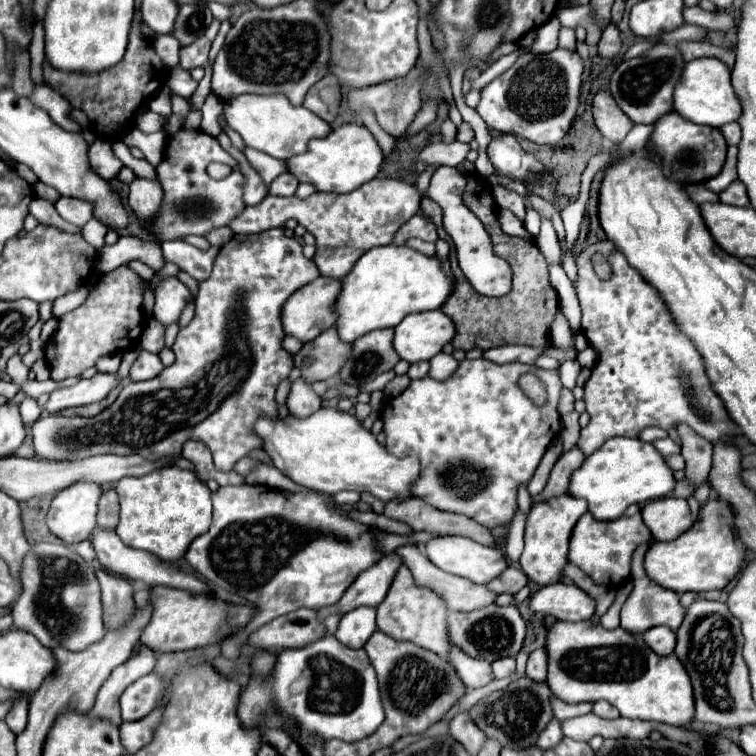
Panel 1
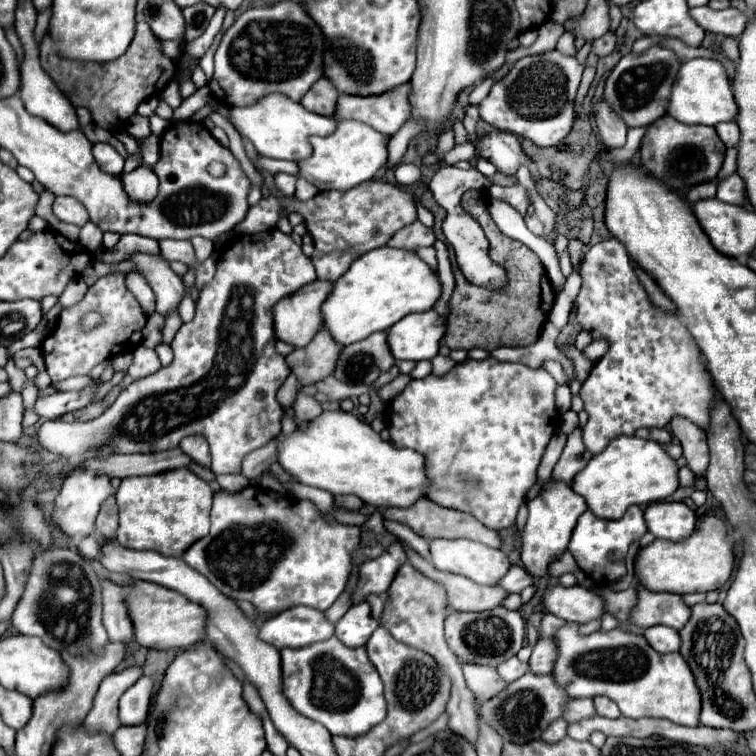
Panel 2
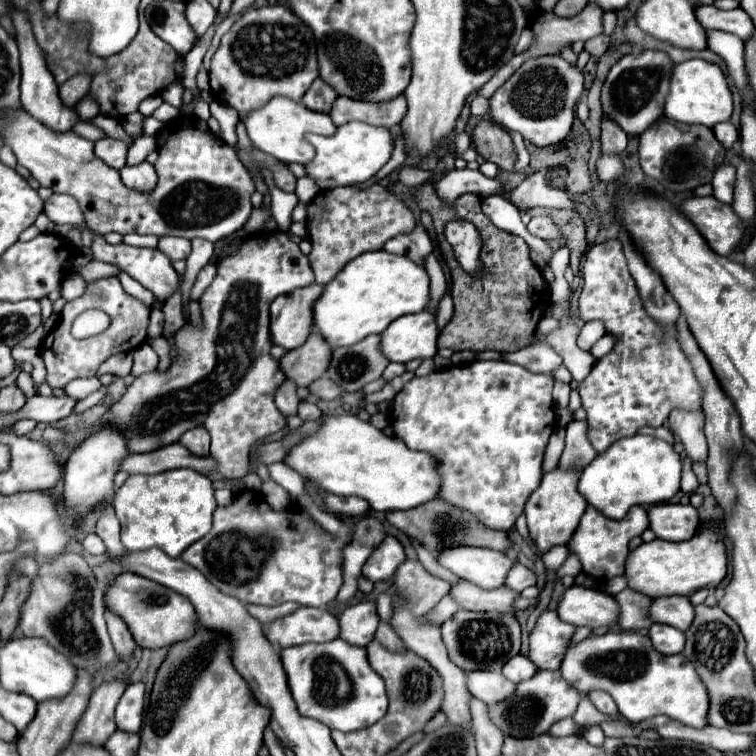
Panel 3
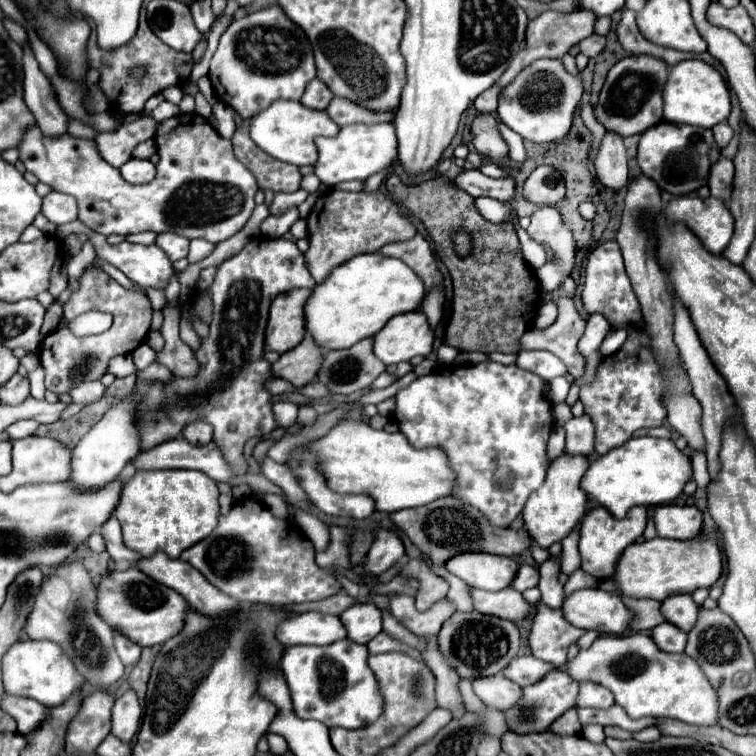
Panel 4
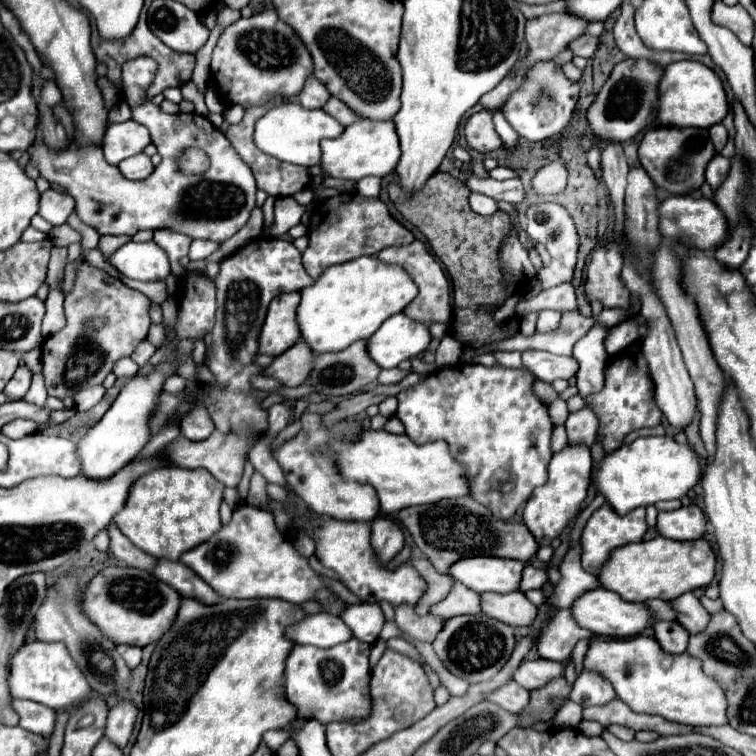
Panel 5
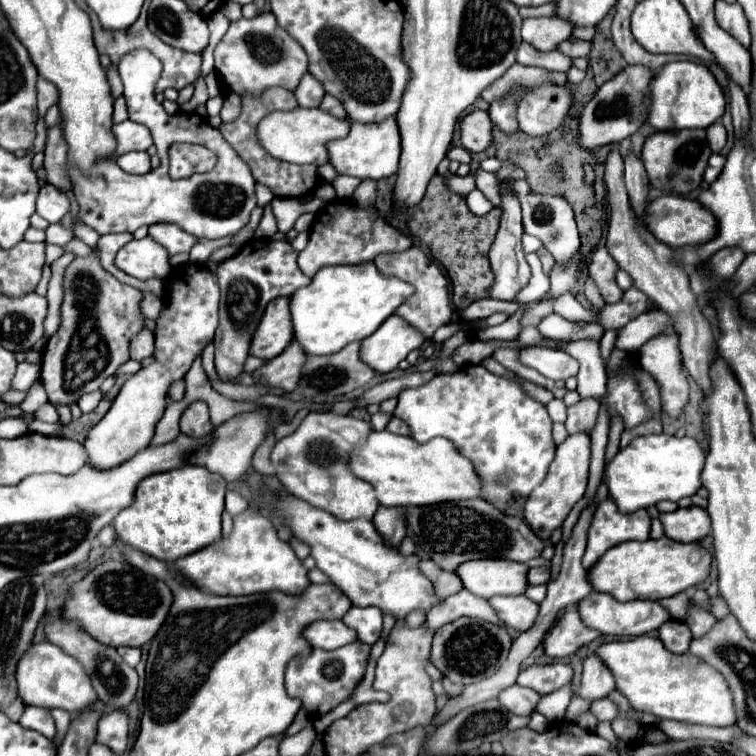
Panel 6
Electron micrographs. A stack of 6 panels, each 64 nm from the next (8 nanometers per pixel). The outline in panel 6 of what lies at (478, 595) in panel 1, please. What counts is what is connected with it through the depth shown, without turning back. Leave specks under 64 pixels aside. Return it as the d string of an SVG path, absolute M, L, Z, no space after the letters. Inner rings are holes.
M524 594L518 596L492 596L490 606L494 608L496 616L514 630L528 630L532 628L538 616L538 604L532 604Z

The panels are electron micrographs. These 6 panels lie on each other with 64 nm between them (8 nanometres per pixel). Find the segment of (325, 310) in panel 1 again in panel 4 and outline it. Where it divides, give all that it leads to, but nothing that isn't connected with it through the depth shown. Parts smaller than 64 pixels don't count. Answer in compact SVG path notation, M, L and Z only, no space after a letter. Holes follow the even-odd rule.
M296 288L274 298L266 328L266 350L276 350L282 354L302 342L306 334L304 304L310 294L310 288Z

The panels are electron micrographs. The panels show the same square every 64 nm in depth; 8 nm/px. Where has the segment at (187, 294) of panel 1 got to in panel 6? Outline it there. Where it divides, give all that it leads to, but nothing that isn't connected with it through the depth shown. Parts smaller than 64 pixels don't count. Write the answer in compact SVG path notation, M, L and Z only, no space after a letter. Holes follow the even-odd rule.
M146 236L142 240L128 242L116 254L114 264L116 264L116 268L124 270L126 274L130 274L138 280L166 278L170 274L168 252L164 250L164 246L154 242L150 236Z

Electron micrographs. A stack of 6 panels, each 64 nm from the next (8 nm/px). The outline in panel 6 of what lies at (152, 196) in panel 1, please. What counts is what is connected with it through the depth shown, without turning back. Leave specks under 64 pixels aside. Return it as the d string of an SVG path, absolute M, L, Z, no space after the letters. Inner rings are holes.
M146 152L124 154L116 160L116 164L128 174L146 174L146 172L150 172L150 156Z

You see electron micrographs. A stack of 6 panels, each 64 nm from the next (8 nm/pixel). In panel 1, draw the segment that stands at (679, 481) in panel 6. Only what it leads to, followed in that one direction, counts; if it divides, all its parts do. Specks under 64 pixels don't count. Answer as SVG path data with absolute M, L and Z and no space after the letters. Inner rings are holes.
M610 438L602 448L588 456L580 468L570 476L568 494L574 498L584 498L588 502L588 512L596 520L616 520L624 514L628 504L646 504L648 500L664 498L672 492L676 480L664 458L656 448L638 438Z

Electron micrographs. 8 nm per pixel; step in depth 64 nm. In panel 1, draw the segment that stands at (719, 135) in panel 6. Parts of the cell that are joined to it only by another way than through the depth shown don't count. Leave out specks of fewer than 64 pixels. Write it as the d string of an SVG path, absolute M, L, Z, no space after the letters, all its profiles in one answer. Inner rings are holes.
M738 122L722 126L722 132L724 132L724 138L726 138L728 144L738 144L740 142L740 124Z

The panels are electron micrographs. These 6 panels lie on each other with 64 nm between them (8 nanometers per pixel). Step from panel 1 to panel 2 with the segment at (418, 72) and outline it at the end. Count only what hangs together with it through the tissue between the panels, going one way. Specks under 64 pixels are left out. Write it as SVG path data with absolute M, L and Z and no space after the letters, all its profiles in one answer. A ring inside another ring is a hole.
M410 82L388 90L386 94L376 96L352 96L340 94L336 114L342 120L360 120L374 130L392 136L400 130L400 126L412 118L410 104Z

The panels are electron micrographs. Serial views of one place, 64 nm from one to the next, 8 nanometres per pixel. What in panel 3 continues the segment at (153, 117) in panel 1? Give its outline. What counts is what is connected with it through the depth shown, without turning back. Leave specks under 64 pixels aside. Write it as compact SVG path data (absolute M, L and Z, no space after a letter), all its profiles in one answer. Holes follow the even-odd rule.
M139 111L126 116L123 122L123 127L127 134L129 134L133 138L142 136L143 120L144 116Z

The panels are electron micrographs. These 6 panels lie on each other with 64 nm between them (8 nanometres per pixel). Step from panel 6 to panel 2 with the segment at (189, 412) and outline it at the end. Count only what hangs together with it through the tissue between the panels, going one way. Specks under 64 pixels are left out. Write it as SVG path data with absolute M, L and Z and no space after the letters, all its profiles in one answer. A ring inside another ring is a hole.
M188 436L180 442L180 448L194 460L198 462L200 466L206 466L210 468L210 448L208 448L208 442L206 438L202 436Z

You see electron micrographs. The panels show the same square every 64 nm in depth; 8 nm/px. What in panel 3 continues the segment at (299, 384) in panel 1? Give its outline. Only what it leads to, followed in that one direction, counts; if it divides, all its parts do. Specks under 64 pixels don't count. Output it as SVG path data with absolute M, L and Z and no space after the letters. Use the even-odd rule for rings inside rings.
M302 400L302 402L298 404L298 416L300 416L302 420L318 420L318 418L322 416L322 410L320 410L314 402Z

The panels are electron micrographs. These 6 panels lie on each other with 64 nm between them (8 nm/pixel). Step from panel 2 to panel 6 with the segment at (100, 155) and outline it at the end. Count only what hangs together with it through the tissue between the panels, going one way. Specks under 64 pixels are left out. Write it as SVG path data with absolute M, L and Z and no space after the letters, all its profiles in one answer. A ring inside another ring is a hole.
M126 120L112 126L112 134L116 138L116 150L112 152L112 160L116 160L120 154L128 154L134 150L148 150L152 146L150 130L144 124Z

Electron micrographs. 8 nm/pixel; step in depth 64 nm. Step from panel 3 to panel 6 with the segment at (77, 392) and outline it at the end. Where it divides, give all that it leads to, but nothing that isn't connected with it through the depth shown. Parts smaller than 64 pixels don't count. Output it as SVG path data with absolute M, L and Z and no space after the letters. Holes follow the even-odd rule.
M96 390L96 392L86 392L84 396L78 398L78 408L86 414L86 412L90 412L92 408L96 408L100 400L102 400L102 392L100 392L100 390Z

